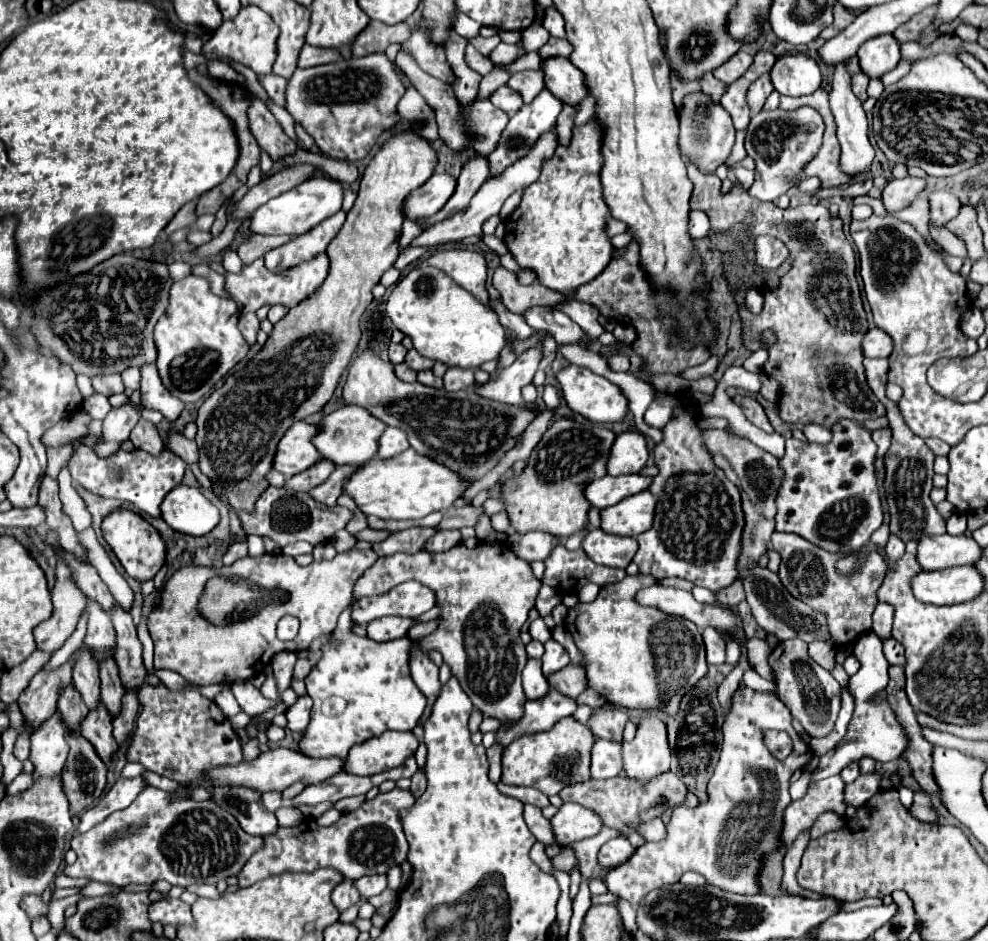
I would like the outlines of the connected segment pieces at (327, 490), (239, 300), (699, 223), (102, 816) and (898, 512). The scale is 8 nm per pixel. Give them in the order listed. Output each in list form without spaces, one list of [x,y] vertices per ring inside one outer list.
[[[335,467],[333,475],[329,475],[329,479],[321,485],[317,485],[313,491],[309,491],[309,495],[317,501],[323,503],[327,507],[333,507],[337,503],[337,497],[341,495],[341,487],[345,483],[345,479],[355,471],[355,467]]]
[[[319,253],[319,255],[313,257],[313,261],[309,259],[305,263],[299,263],[297,267],[291,267],[291,269],[285,269],[285,271],[269,271],[265,267],[265,261],[257,259],[251,265],[243,267],[243,271],[239,275],[227,272],[227,275],[225,275],[225,289],[233,295],[233,301],[239,305],[241,313],[257,311],[265,303],[269,303],[269,305],[279,303],[279,305],[285,305],[285,307],[291,309],[297,303],[301,303],[307,295],[311,295],[311,291],[315,291],[323,283],[323,279],[327,277],[327,271],[329,271],[327,253]]]
[[[691,211],[689,229],[691,229],[693,239],[705,239],[705,237],[711,235],[711,223],[709,223],[707,215],[701,213],[701,211]]]
[[[141,775],[135,779],[127,779],[127,777],[117,779],[117,783],[111,787],[111,791],[95,807],[91,807],[89,811],[85,811],[81,815],[79,833],[89,831],[97,823],[103,823],[113,811],[121,811],[121,809],[129,807],[145,787],[147,787],[147,783]]]
[[[865,359],[865,373],[867,373],[867,383],[877,395],[877,399],[885,405],[887,409],[887,419],[893,429],[893,443],[885,455],[885,491],[887,491],[887,503],[891,511],[891,533],[899,535],[903,541],[915,539],[919,541],[927,533],[945,533],[945,519],[939,515],[935,505],[929,499],[929,491],[933,489],[933,451],[925,445],[925,441],[909,427],[905,427],[905,421],[901,419],[901,413],[897,411],[897,403],[887,399],[885,395],[885,385],[887,385],[887,371],[889,371],[889,361],[887,359]]]

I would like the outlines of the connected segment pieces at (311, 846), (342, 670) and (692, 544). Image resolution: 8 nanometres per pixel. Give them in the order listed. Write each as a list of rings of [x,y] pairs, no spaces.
[[[393,789],[389,793],[377,793],[375,799],[367,799],[359,809],[343,813],[341,819],[329,827],[317,827],[313,819],[305,819],[297,827],[279,827],[277,833],[265,837],[265,847],[257,851],[249,863],[237,875],[239,887],[253,885],[269,875],[281,875],[285,871],[315,871],[317,867],[333,867],[347,879],[359,879],[363,875],[387,873],[393,865],[405,861],[407,841],[399,823],[399,809],[407,809],[415,803],[411,791]]]
[[[352,598],[351,604],[339,615],[339,625],[333,631],[333,643],[323,647],[321,661],[313,667],[313,671],[305,677],[307,693],[313,699],[311,721],[299,741],[299,751],[309,757],[341,757],[345,759],[349,749],[357,743],[363,743],[371,737],[377,737],[385,731],[413,731],[419,717],[425,711],[425,695],[413,683],[409,671],[409,639],[393,639],[387,643],[377,643],[369,637],[357,637],[349,631],[351,625],[352,606],[356,600]]]
[[[679,397],[679,407],[677,411],[673,413],[671,421],[665,425],[663,429],[663,441],[655,445],[653,449],[653,457],[655,457],[655,465],[659,467],[659,475],[653,477],[653,483],[649,485],[649,491],[657,497],[657,507],[655,507],[655,519],[653,519],[653,525],[649,531],[641,533],[637,537],[639,541],[639,551],[637,555],[633,557],[633,561],[639,565],[639,571],[645,573],[645,575],[651,575],[655,579],[663,579],[663,577],[681,577],[681,579],[687,579],[699,587],[705,587],[713,593],[719,593],[721,589],[733,585],[737,581],[737,555],[739,555],[739,549],[741,549],[741,531],[743,531],[743,525],[745,525],[745,515],[743,515],[743,509],[741,509],[741,493],[737,491],[737,487],[725,477],[725,473],[713,463],[711,455],[705,451],[705,447],[701,445],[701,431],[697,429],[697,417],[689,413],[689,399],[687,397]]]

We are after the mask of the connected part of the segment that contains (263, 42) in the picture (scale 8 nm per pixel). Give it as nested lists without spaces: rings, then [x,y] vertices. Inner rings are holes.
[[[245,5],[241,7],[239,15],[233,21],[225,21],[219,29],[213,31],[213,37],[203,45],[205,57],[229,57],[233,61],[239,61],[253,71],[261,71],[261,75],[271,73],[275,55],[277,55],[277,23],[269,19],[269,13],[261,11],[257,5]]]

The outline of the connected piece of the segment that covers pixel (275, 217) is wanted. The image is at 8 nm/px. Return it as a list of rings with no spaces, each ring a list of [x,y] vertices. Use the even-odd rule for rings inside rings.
[[[317,175],[293,187],[291,191],[271,199],[269,203],[261,205],[251,215],[251,231],[261,235],[301,235],[313,229],[323,219],[327,219],[329,215],[337,213],[341,209],[341,201],[343,201],[343,185],[331,177]]]

